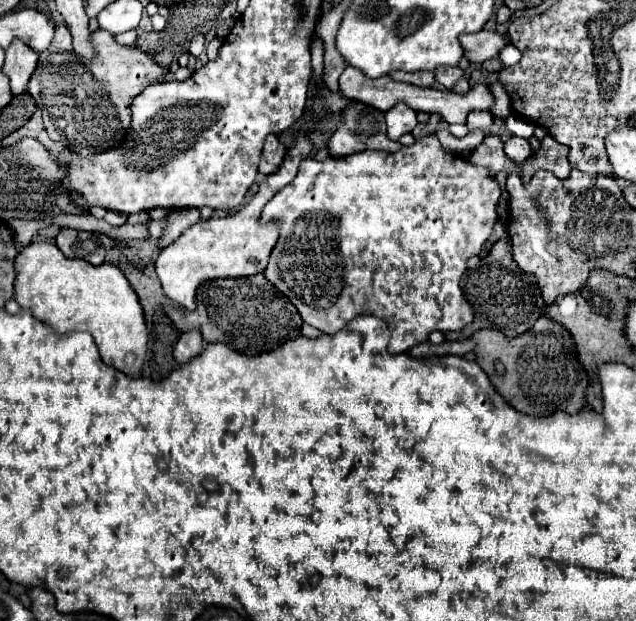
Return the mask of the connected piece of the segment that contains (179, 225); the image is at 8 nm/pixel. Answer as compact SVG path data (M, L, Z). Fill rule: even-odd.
M193 207L191 211L181 211L181 213L177 213L177 215L169 213L169 215L161 220L165 222L166 229L165 235L159 239L159 243L161 243L161 247L165 247L165 245L173 243L187 227L191 227L193 223L199 221L199 209Z

